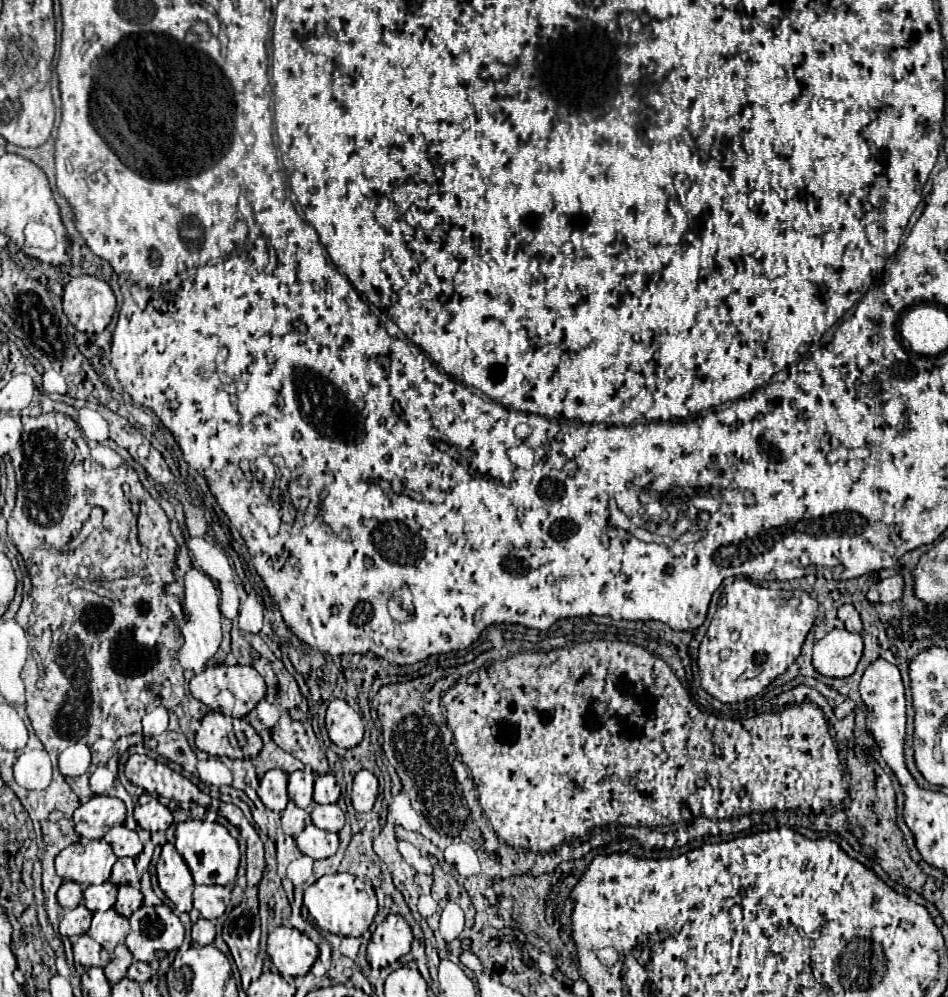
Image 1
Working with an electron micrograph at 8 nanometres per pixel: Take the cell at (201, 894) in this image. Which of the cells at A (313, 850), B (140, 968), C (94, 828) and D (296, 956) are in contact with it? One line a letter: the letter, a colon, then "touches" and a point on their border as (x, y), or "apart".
A: apart
B: apart
C: apart
D: apart

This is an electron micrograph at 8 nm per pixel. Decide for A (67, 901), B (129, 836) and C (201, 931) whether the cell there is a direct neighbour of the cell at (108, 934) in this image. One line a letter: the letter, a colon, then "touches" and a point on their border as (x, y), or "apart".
A: apart
B: apart
C: apart

